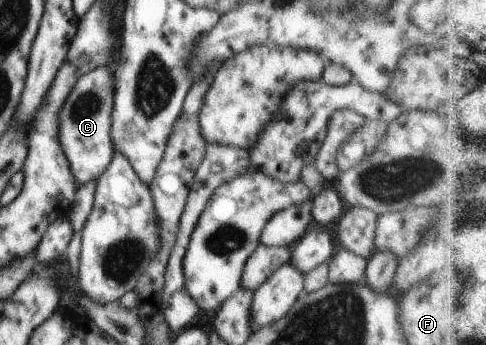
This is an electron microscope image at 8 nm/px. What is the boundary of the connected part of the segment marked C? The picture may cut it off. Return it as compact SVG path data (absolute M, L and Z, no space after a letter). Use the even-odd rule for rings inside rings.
M101 66L83 75L69 95L60 118L60 145L71 163L71 172L79 185L83 185L105 173L113 161L111 143L111 117L114 105L114 75L112 69Z

